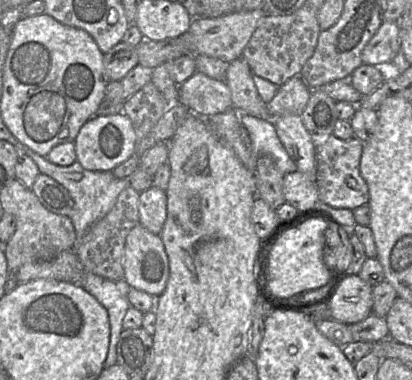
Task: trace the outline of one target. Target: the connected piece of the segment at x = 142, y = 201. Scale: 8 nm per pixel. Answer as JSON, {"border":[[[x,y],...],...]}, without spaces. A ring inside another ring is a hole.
{"border":[[[151,186],[139,194],[139,223],[153,234],[160,235],[167,216],[166,192]]]}

